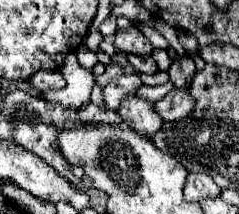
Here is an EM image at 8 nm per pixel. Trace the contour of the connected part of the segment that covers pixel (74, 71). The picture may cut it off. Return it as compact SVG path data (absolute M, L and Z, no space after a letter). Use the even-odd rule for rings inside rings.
M67 53L67 57L63 59L61 71L63 71L63 77L65 77L67 85L61 91L43 93L43 99L57 101L57 103L67 105L67 107L81 107L83 103L87 103L89 95L91 95L91 87L93 87L91 71L83 69L77 63L75 53ZM83 73L87 73L87 75L83 75Z

